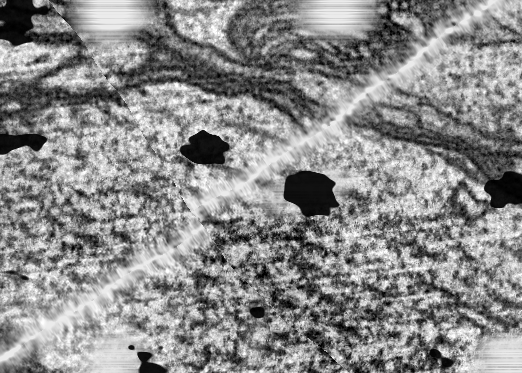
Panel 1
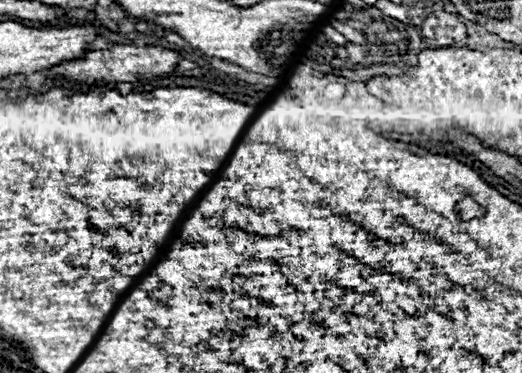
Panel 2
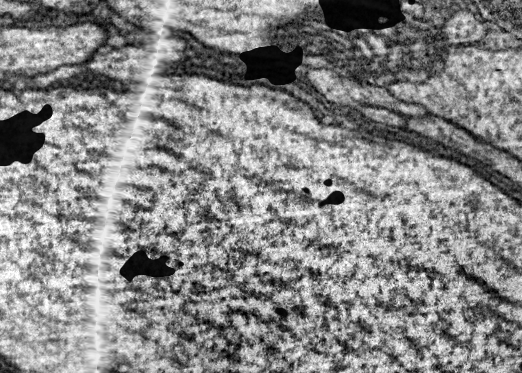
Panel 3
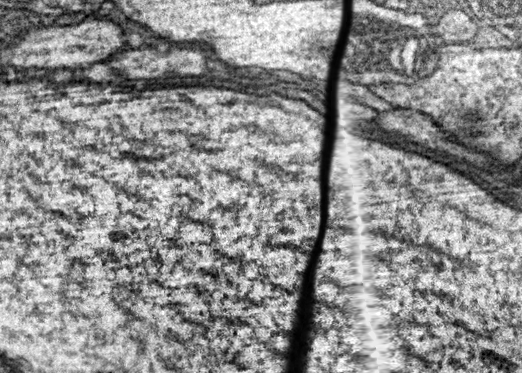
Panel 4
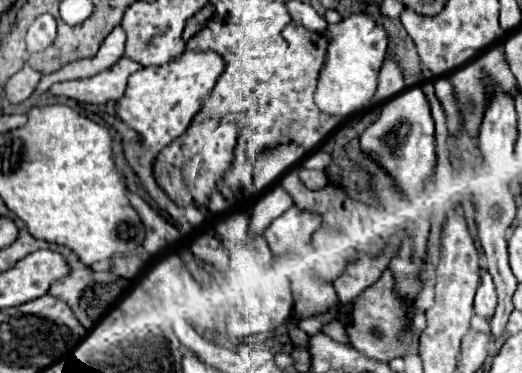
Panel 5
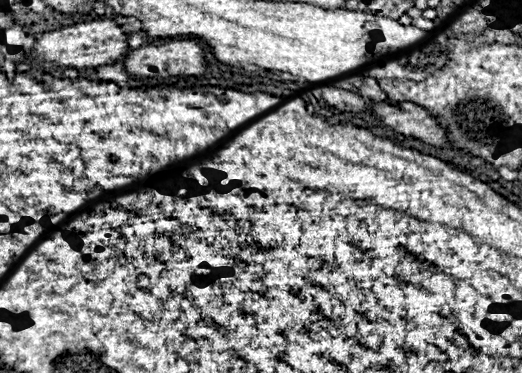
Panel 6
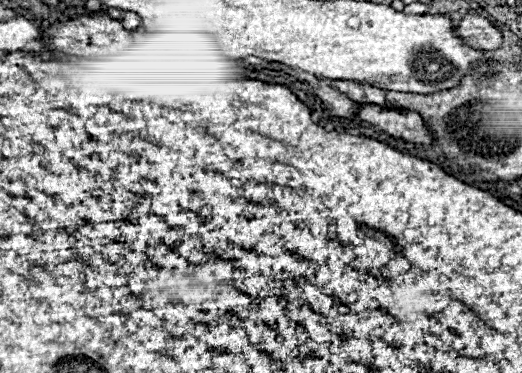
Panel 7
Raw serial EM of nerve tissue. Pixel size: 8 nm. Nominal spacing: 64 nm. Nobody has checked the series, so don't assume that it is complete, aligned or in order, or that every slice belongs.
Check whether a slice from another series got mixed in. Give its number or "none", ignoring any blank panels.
5

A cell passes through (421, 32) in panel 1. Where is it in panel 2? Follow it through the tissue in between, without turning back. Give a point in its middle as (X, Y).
(396, 11)

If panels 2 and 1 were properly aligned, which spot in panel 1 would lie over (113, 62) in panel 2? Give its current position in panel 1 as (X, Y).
(101, 54)

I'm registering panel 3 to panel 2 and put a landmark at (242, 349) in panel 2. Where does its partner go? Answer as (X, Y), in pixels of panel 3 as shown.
(243, 347)

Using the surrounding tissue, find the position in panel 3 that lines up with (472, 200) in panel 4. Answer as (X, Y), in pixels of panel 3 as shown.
(488, 202)

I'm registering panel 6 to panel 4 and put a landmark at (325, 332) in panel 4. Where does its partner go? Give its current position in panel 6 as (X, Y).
(348, 328)

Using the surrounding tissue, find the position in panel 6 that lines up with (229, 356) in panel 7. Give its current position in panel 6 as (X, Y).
(225, 350)

